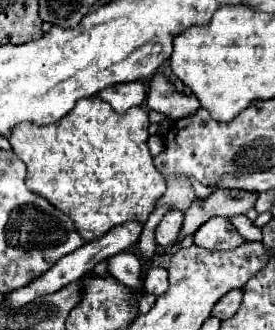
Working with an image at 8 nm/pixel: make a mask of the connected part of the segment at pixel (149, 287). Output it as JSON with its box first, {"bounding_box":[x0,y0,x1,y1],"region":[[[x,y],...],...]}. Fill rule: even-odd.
{"bounding_box":[145,266,169,294],"region":[[[151,266],[149,268],[149,274],[145,278],[145,292],[147,294],[163,294],[169,286],[169,280],[167,280],[167,270],[165,268],[157,268],[157,266]]]}

